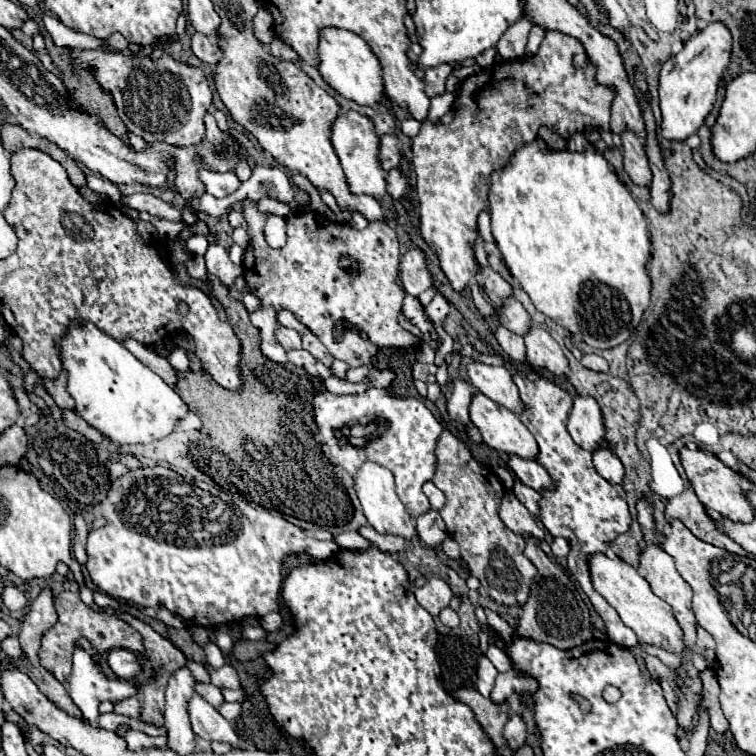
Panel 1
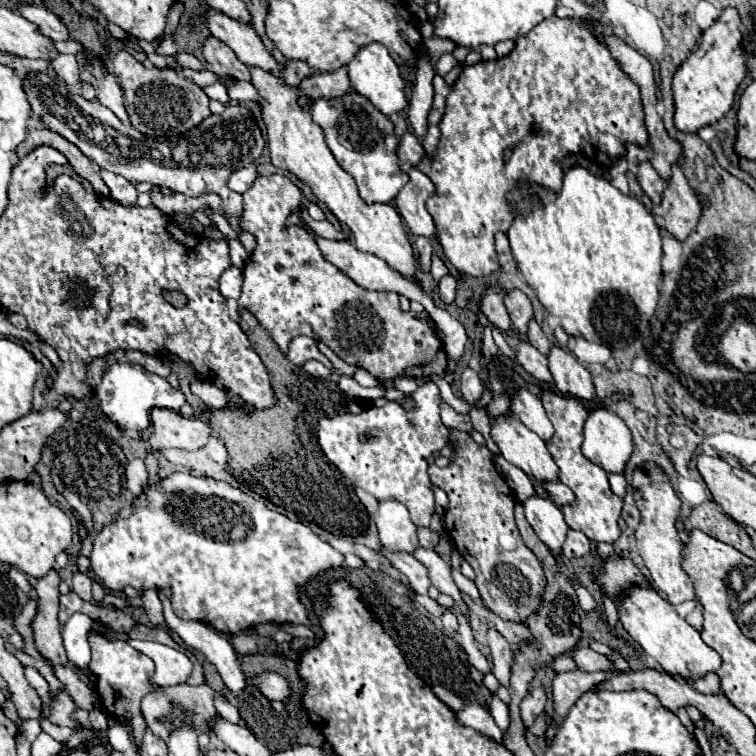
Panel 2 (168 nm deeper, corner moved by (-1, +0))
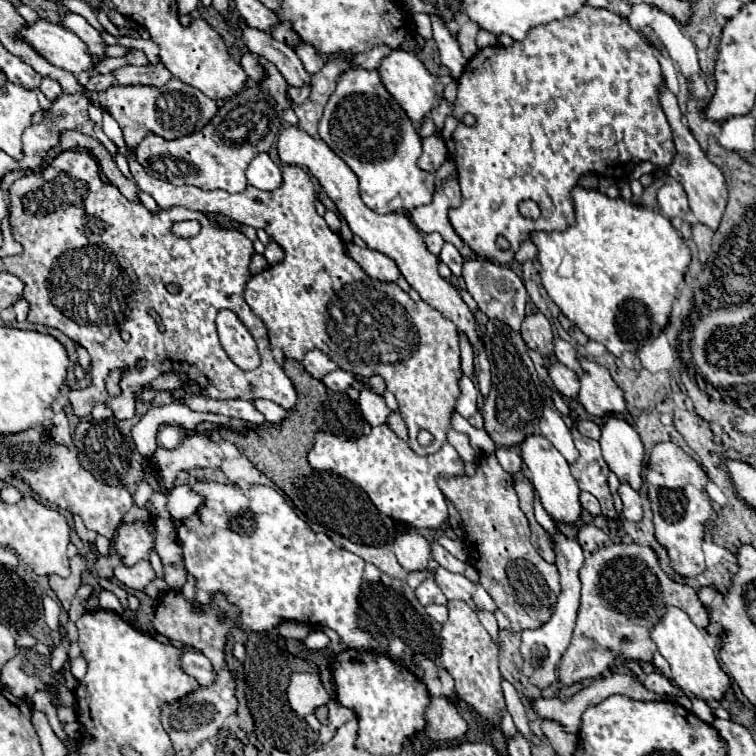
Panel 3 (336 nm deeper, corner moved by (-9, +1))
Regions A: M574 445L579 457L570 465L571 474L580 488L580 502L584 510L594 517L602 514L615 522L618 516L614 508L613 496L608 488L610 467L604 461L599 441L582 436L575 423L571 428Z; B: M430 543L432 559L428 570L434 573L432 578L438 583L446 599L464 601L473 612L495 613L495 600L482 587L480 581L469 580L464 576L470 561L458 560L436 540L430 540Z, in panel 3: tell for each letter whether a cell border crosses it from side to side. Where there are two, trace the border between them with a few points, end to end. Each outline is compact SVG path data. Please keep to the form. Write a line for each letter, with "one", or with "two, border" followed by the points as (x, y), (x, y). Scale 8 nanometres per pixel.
A: two, border (581, 491), (589, 491), (595, 497), (599, 502), (601, 513)
B: two, border (432, 559), (445, 569), (463, 575)

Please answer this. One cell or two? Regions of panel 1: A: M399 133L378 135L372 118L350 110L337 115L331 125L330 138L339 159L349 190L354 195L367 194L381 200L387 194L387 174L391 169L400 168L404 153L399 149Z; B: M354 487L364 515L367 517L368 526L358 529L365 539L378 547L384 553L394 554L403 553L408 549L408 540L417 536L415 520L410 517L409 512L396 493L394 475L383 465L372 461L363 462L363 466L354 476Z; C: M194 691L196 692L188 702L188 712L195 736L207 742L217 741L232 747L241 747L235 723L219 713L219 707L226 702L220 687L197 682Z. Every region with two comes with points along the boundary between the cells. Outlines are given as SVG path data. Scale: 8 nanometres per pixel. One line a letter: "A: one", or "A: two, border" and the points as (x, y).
A: two, border (380, 136), (378, 145), (379, 164), (384, 170), (388, 171)
B: two, border (368, 526), (372, 526), (379, 533), (393, 534), (407, 540)
C: two, border (196, 691), (207, 701), (218, 710)

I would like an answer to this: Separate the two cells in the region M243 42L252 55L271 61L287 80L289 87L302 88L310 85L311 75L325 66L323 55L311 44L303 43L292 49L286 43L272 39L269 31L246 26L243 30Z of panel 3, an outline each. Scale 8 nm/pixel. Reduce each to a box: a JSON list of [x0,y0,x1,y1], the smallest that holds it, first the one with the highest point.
[[243,26,311,88],[295,43,325,75]]

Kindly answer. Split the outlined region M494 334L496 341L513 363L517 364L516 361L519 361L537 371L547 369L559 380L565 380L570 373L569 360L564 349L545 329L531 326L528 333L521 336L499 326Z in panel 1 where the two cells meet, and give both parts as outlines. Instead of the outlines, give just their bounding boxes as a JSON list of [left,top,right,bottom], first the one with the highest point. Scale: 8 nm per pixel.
[[494,326,528,366],[524,326,570,380]]

